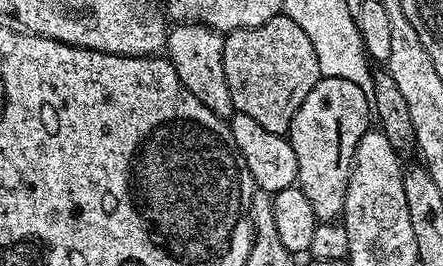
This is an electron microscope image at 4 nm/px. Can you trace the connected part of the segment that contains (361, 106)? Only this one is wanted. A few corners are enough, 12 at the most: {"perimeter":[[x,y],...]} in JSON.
{"perimeter":[[322,76],[291,122],[296,187],[318,221],[344,213],[371,100]]}

